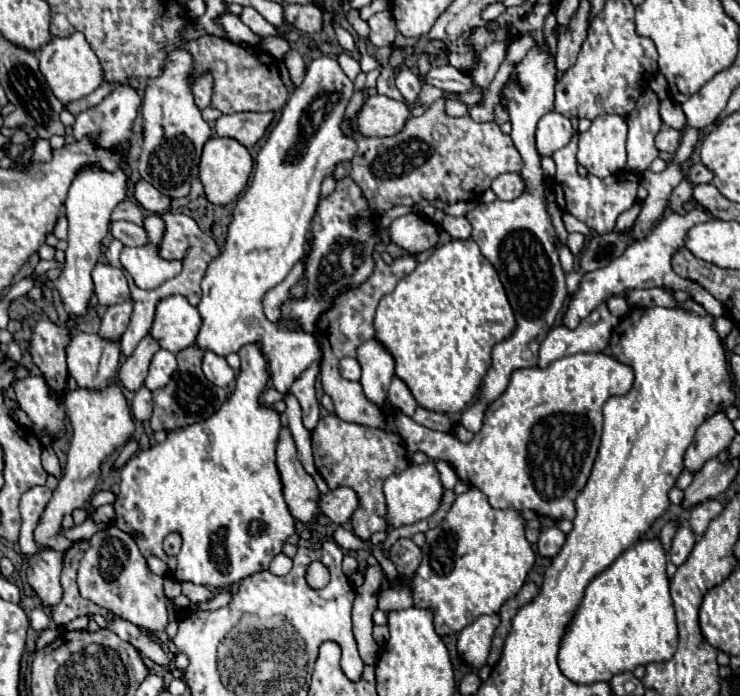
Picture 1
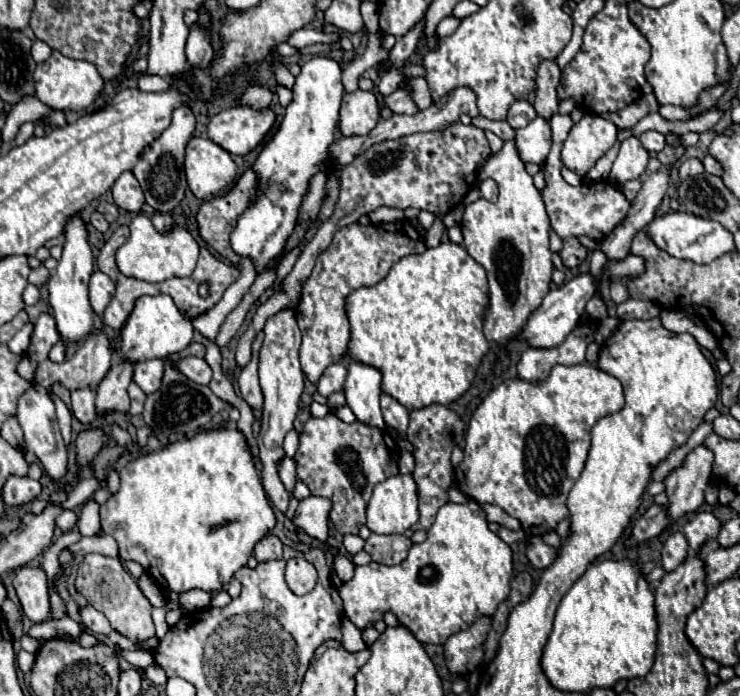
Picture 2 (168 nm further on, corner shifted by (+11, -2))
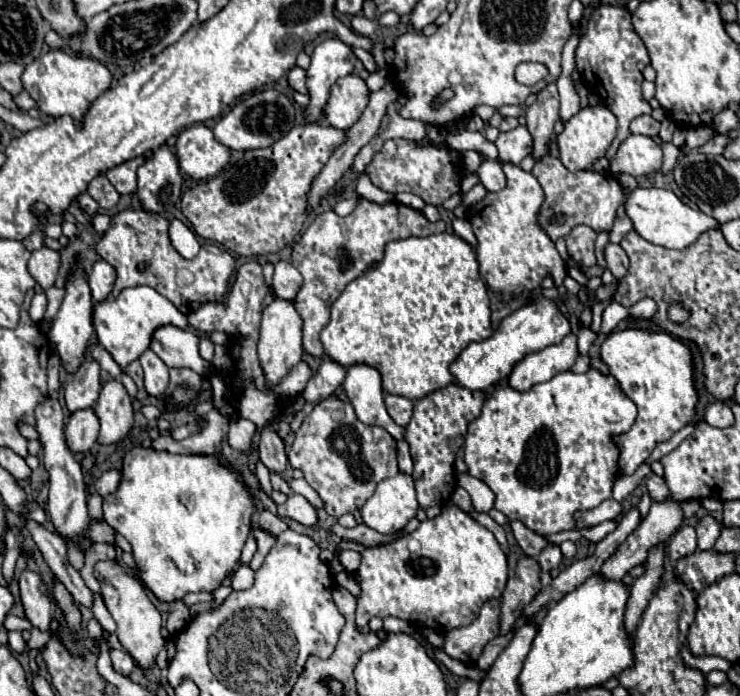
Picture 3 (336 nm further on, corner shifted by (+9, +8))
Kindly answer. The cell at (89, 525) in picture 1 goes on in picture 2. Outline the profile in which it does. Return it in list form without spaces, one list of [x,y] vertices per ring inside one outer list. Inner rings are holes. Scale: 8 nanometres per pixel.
[[[90,497],[84,507],[82,507],[82,513],[80,513],[80,519],[78,519],[78,529],[82,535],[94,535],[100,527],[100,517],[98,517],[98,503]]]

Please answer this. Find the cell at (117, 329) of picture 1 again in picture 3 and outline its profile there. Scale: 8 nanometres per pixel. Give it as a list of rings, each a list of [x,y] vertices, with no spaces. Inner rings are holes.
[[[88,357],[80,369],[72,375],[72,381],[66,383],[64,387],[64,401],[70,413],[92,407],[98,399],[98,393],[102,389],[100,383],[100,365],[96,359]]]

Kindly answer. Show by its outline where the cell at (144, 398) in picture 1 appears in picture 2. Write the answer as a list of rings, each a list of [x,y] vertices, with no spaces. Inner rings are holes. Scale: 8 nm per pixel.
[[[132,381],[130,387],[128,387],[128,393],[130,393],[130,399],[132,399],[132,407],[130,407],[130,413],[132,415],[140,415],[142,409],[144,409],[144,399],[146,399],[146,393]]]

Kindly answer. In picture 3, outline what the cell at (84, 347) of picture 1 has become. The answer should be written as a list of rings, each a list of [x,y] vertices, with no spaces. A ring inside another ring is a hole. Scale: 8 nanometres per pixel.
[[[94,407],[78,409],[70,415],[66,425],[66,443],[72,453],[86,453],[98,439],[100,421]]]

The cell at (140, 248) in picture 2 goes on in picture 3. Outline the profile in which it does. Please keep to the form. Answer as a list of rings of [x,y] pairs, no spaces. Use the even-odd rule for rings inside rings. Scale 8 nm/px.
[[[170,219],[170,227],[168,227],[168,235],[170,235],[170,243],[172,247],[184,257],[184,259],[194,259],[200,251],[200,241],[196,239],[194,231],[190,227],[186,227],[180,219]]]

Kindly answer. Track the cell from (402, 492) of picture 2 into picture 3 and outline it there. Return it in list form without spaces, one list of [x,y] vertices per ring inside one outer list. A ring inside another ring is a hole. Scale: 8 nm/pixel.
[[[406,473],[380,481],[376,493],[360,509],[364,523],[378,533],[394,533],[404,529],[416,511],[418,501],[414,479]]]

